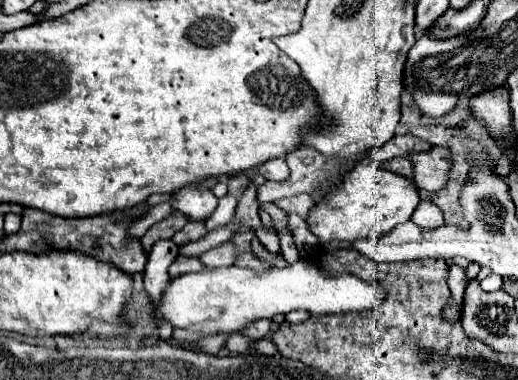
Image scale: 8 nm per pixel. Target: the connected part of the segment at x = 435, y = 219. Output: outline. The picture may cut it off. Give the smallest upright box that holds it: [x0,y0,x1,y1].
[412,201,444,229]

